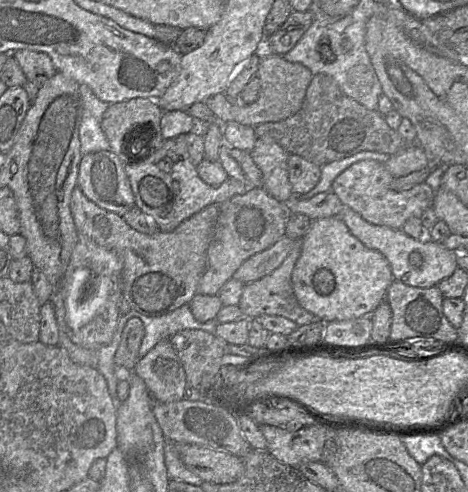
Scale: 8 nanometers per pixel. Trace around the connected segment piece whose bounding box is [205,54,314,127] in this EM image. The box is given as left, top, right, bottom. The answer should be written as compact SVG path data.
M268 54L261 57L256 77L261 82L259 98L252 104L237 106L231 104L224 93L211 96L205 104L221 124L238 122L256 127L263 123L279 122L297 113L304 102L306 90L313 78L311 71L300 63L286 61L283 56Z

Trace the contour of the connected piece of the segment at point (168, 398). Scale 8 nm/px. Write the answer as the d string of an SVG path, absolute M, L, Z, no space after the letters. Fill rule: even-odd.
M169 339L161 340L139 358L133 372L144 381L151 396L157 402L171 403L187 397L185 370Z

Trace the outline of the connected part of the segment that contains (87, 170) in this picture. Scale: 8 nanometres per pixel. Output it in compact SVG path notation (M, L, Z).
M110 150L85 154L81 158L77 186L99 207L123 216L136 207L125 164Z

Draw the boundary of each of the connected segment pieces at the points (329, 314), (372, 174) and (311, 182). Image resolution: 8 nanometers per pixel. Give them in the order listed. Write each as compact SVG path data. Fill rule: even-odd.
M340 216L313 221L309 231L302 238L302 253L292 272L292 286L299 304L325 323L372 315L386 300L393 281L391 266L386 257L376 250L367 248L350 232Z
M362 160L352 164L338 175L332 184L331 191L337 195L344 207L351 208L367 222L393 229L402 229L410 218L420 218L427 209L433 207L436 191L425 181L409 190L398 192L392 189L393 180L394 177L388 172L384 163L376 160Z
M289 154L287 158L289 181L294 195L304 195L319 183L321 167L301 156Z

